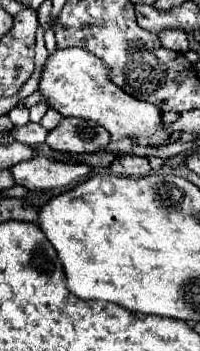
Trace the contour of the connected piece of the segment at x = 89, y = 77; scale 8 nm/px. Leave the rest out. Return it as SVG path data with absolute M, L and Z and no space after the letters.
M83 48L55 50L55 54L51 54L45 62L39 90L47 96L47 104L61 116L93 120L105 126L105 130L111 134L111 140L131 138L135 140L135 144L145 148L161 148L169 144L171 134L165 132L165 122L161 120L163 112L151 102L127 96L123 90L119 90L119 86L109 82L107 74L109 70L105 68L105 64Z

